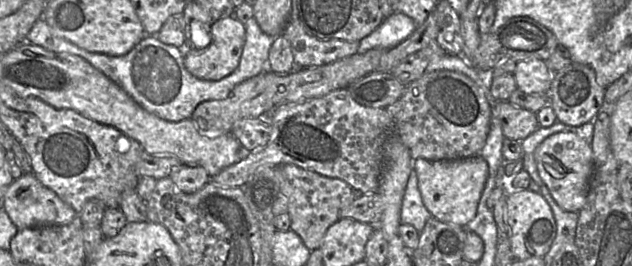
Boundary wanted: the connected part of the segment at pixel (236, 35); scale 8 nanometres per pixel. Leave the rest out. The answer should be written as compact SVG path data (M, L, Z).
M235 16L213 21L211 41L206 48L192 49L184 52L184 65L195 77L203 80L218 81L231 74L238 66L245 43L245 24Z

